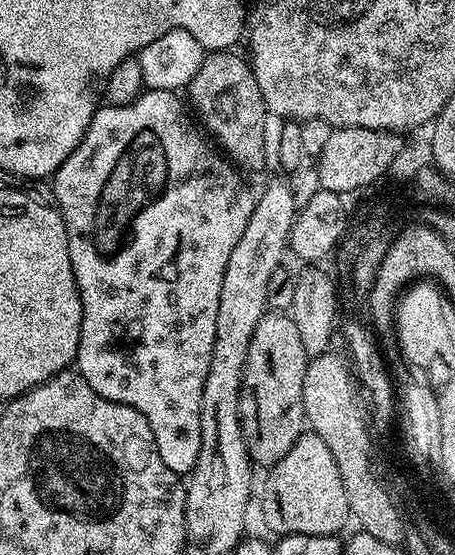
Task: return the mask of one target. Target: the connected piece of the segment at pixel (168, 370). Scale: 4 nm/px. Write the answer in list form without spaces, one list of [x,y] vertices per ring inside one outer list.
[[[147,89],[136,100],[123,106],[99,105],[80,144],[53,174],[52,189],[58,202],[58,211],[62,213],[66,225],[68,256],[72,260],[72,272],[82,301],[77,373],[82,374],[84,380],[88,380],[88,384],[92,384],[92,388],[100,392],[100,396],[128,408],[136,408],[136,412],[140,412],[140,416],[148,420],[148,428],[152,428],[160,460],[164,460],[164,464],[168,464],[172,472],[186,476],[193,470],[196,456],[200,456],[200,400],[204,396],[204,380],[208,380],[208,364],[212,364],[212,344],[216,344],[216,312],[220,312],[224,268],[228,268],[228,256],[232,256],[232,248],[236,248],[244,228],[248,228],[248,216],[252,216],[254,211],[256,194],[246,187],[246,182],[242,179],[245,177],[207,141],[203,131],[196,125],[187,103],[183,99],[182,103],[178,97],[173,90]]]

